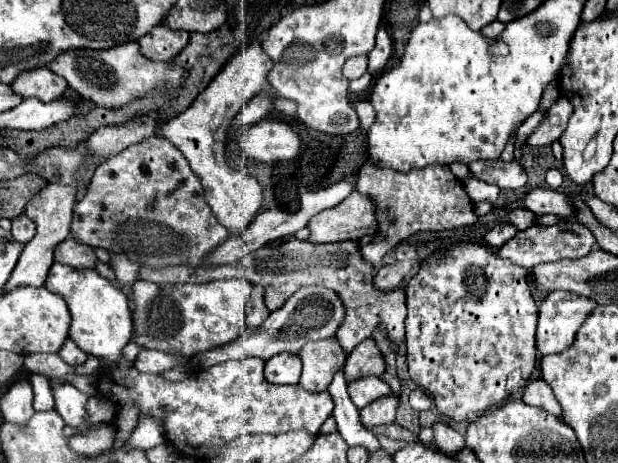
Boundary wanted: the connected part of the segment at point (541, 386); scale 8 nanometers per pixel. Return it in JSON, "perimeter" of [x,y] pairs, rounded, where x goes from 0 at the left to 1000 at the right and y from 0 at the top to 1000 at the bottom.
{"perimeter":[[[861,819],[861,823],[851,832],[851,844],[848,844],[845,866],[848,866],[851,875],[867,875],[867,879],[880,883],[883,892],[896,896],[896,901],[906,905],[906,909],[913,905],[913,901],[909,901],[909,879],[906,879],[906,870],[900,866],[900,857],[896,857],[890,832],[887,832],[883,823],[877,823],[877,819]]]}

